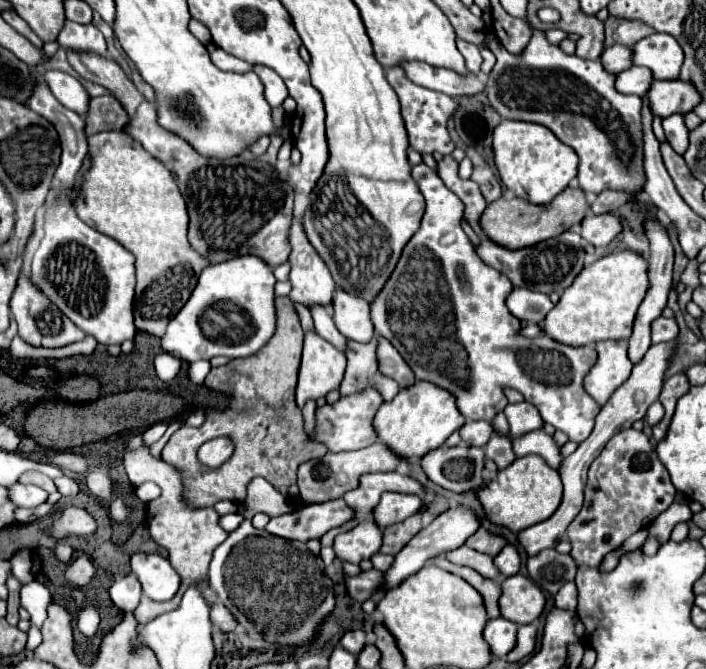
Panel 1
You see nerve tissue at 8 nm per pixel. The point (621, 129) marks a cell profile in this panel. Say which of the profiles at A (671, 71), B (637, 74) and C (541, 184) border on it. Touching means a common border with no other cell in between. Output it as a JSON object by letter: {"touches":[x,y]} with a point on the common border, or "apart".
{"A":"apart","B":{"touches":[624,93]},"C":{"touches":[553,135]}}

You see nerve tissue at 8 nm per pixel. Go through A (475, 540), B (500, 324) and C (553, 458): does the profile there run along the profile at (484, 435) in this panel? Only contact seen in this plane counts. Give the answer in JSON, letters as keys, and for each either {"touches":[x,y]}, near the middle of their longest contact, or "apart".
{"A":"apart","B":{"touches":[478,419]},"C":"apart"}

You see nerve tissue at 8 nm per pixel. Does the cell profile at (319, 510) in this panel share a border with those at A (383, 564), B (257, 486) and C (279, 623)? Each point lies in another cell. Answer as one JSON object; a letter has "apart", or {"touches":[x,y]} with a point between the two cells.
{"A":"apart","B":{"touches":[283,513]},"C":{"touches":[288,539]}}

